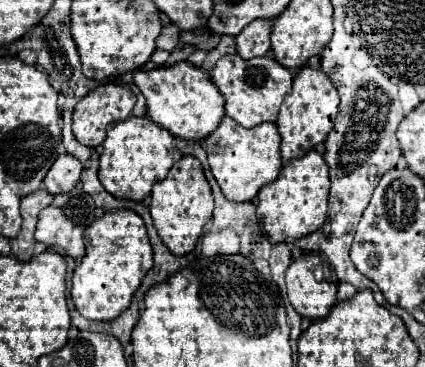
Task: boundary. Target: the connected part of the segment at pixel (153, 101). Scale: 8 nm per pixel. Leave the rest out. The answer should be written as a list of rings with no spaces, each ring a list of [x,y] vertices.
[[[187,60],[173,66],[159,66],[149,72],[137,70],[133,82],[147,100],[147,116],[177,138],[199,142],[209,136],[209,132],[213,132],[225,116],[225,100],[219,88],[215,88],[203,68],[193,66]]]

